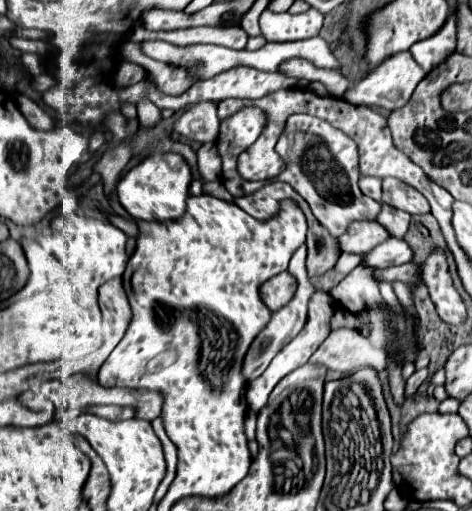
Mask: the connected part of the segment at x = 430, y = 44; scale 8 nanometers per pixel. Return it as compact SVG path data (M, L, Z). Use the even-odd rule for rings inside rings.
M453 16L447 18L445 26L437 32L437 36L431 36L427 40L421 40L417 44L413 44L409 48L411 56L415 58L415 62L425 70L429 72L433 66L441 64L449 54L455 52L455 22L453 22Z

